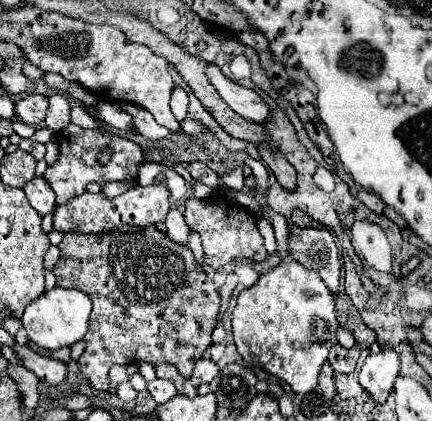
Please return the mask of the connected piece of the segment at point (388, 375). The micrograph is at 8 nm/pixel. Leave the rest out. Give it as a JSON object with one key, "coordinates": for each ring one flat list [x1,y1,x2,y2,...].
{"coordinates":[[380,350,378,354,370,354,360,368,360,386,376,402,384,402,394,386,398,368,400,360,394,350]]}

